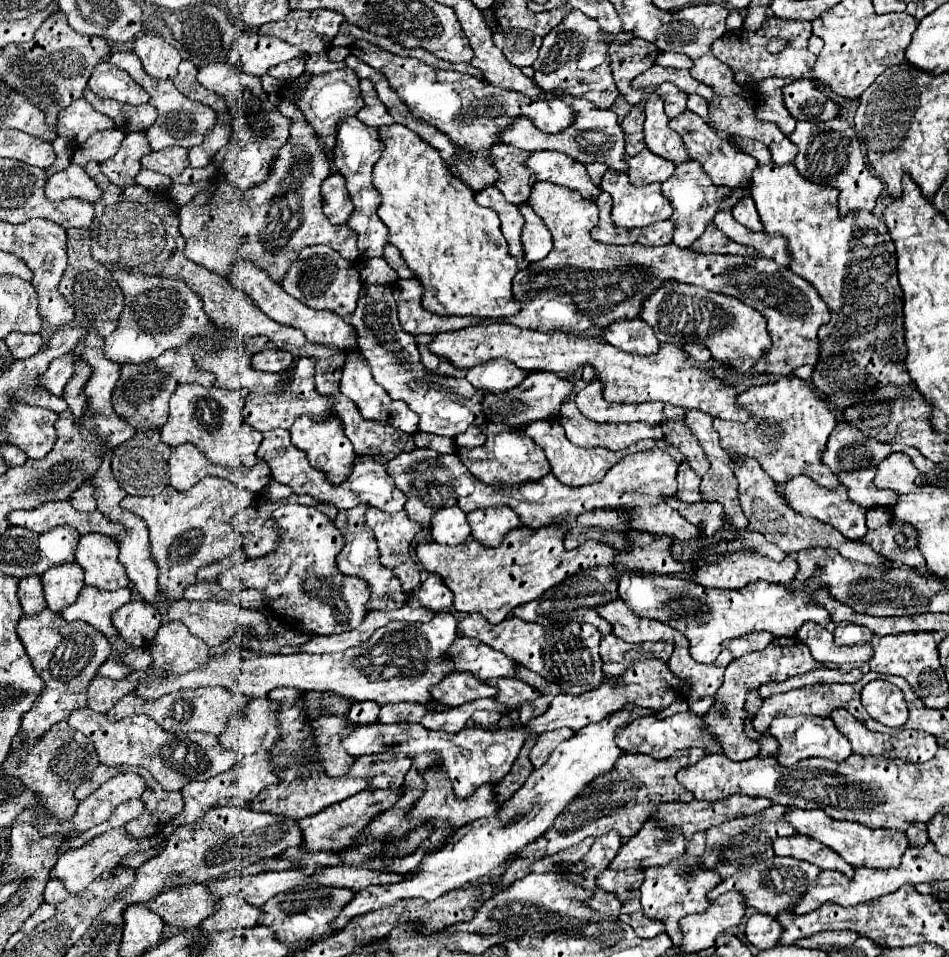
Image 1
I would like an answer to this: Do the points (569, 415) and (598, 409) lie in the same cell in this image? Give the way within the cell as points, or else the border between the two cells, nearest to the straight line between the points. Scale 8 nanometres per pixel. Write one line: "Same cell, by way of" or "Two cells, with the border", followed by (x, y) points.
Two cells, with the border (573, 401), (578, 405), (580, 412), (594, 422), (612, 424), (647, 422), (648, 424), (660, 425)

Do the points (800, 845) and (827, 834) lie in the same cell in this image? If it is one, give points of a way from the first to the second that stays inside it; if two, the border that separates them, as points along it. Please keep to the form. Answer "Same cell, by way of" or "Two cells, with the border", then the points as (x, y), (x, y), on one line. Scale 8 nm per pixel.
Two cells, with the border (799, 834), (809, 836), (821, 842), (824, 846), (828, 846), (829, 849), (837, 852), (850, 866), (855, 868)

